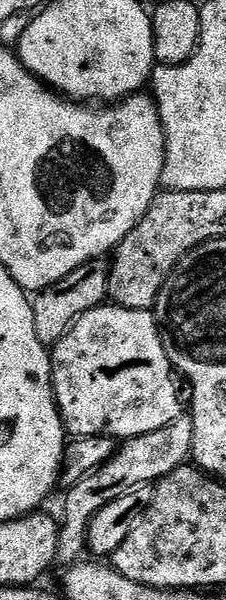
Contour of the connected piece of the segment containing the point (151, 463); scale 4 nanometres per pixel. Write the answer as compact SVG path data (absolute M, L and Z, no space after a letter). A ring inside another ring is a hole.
M187 413L177 417L177 421L165 425L165 429L157 429L153 433L145 433L120 442L113 458L70 484L71 488L63 499L63 516L60 514L57 519L58 554L72 555L70 558L75 561L82 560L83 551L88 550L87 530L91 518L102 507L109 505L109 501L121 497L127 491L134 491L137 487L158 484L159 480L164 479L173 469L184 466L192 458L194 446L195 421Z

